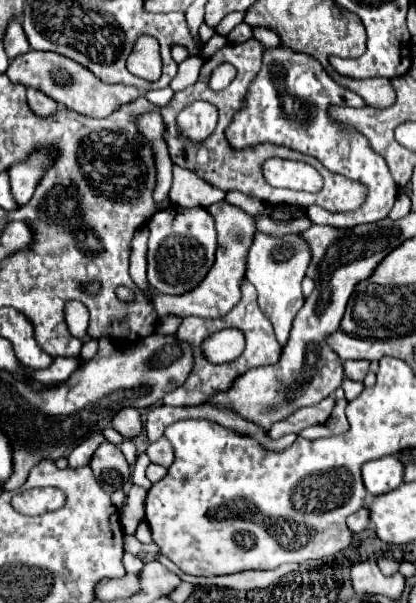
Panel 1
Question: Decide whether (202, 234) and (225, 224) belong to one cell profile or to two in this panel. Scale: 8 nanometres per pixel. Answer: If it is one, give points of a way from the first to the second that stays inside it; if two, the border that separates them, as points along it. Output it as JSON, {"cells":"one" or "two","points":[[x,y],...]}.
{"cells":"two","points":[[194,288],[203,281],[205,275],[208,275],[208,272],[211,270],[213,263],[215,263],[215,253],[218,247],[215,222],[208,208]]}

